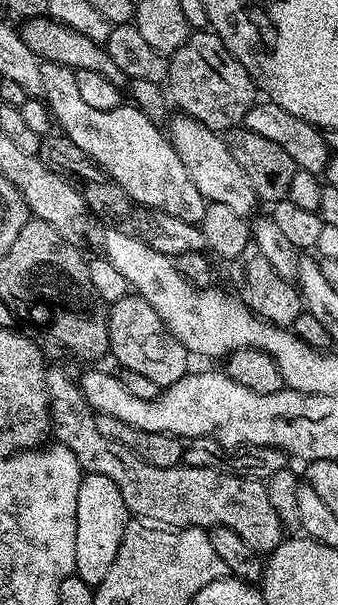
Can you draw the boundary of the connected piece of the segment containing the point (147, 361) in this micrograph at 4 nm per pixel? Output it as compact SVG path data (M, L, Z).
M128 295L110 306L107 314L109 323L109 353L116 357L127 373L145 375L145 379L153 379L161 387L177 383L177 379L187 376L189 354L186 347L165 327L161 315L145 303L138 295Z

